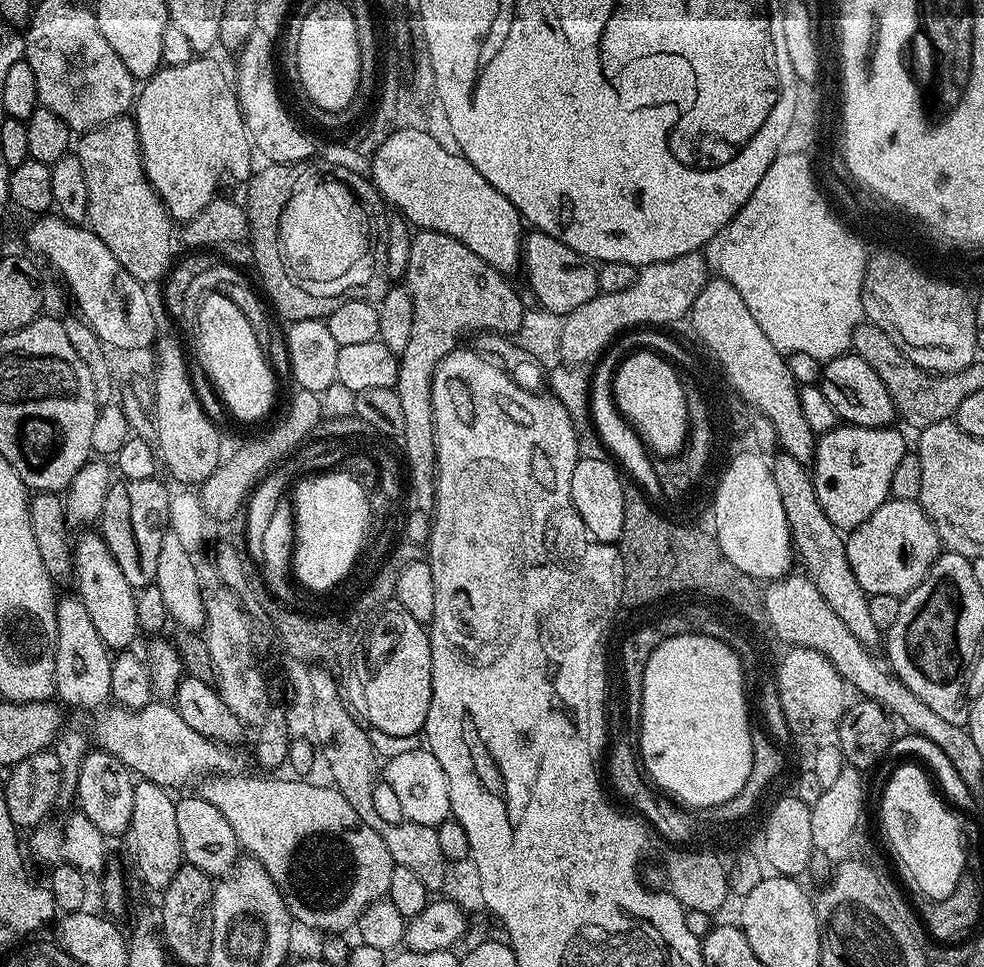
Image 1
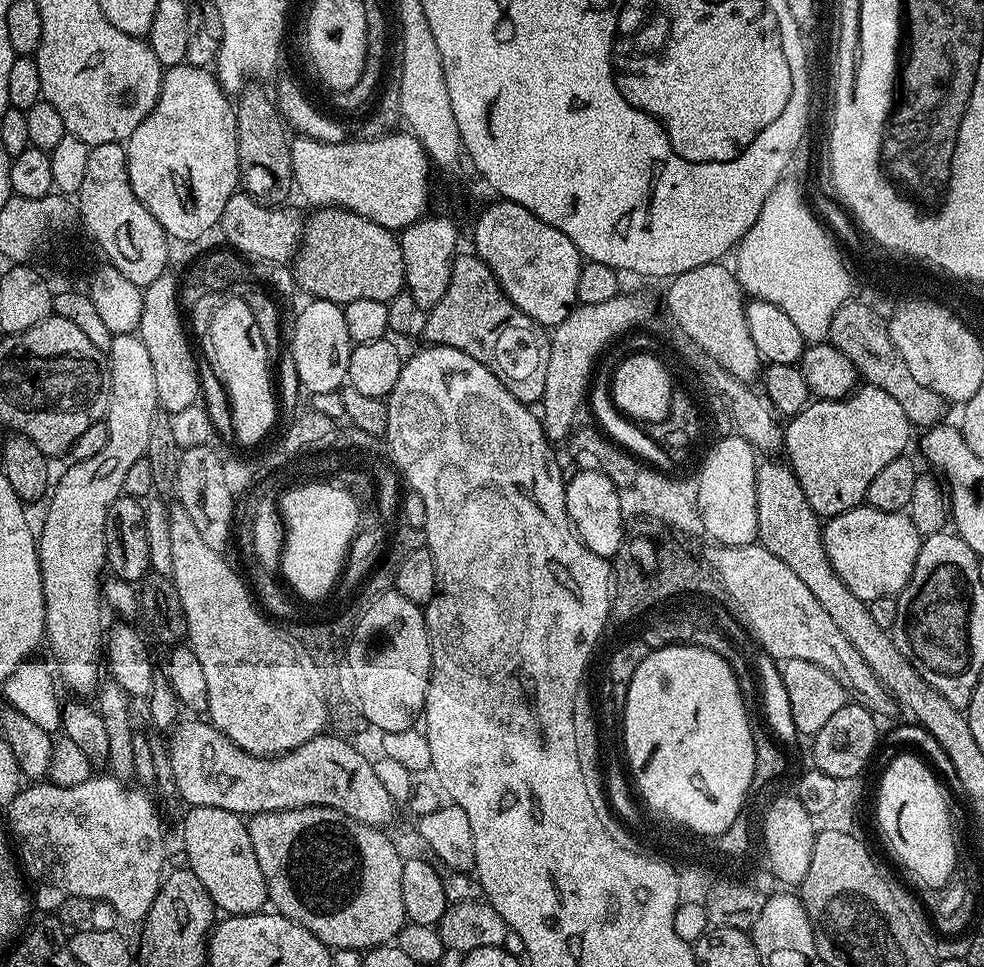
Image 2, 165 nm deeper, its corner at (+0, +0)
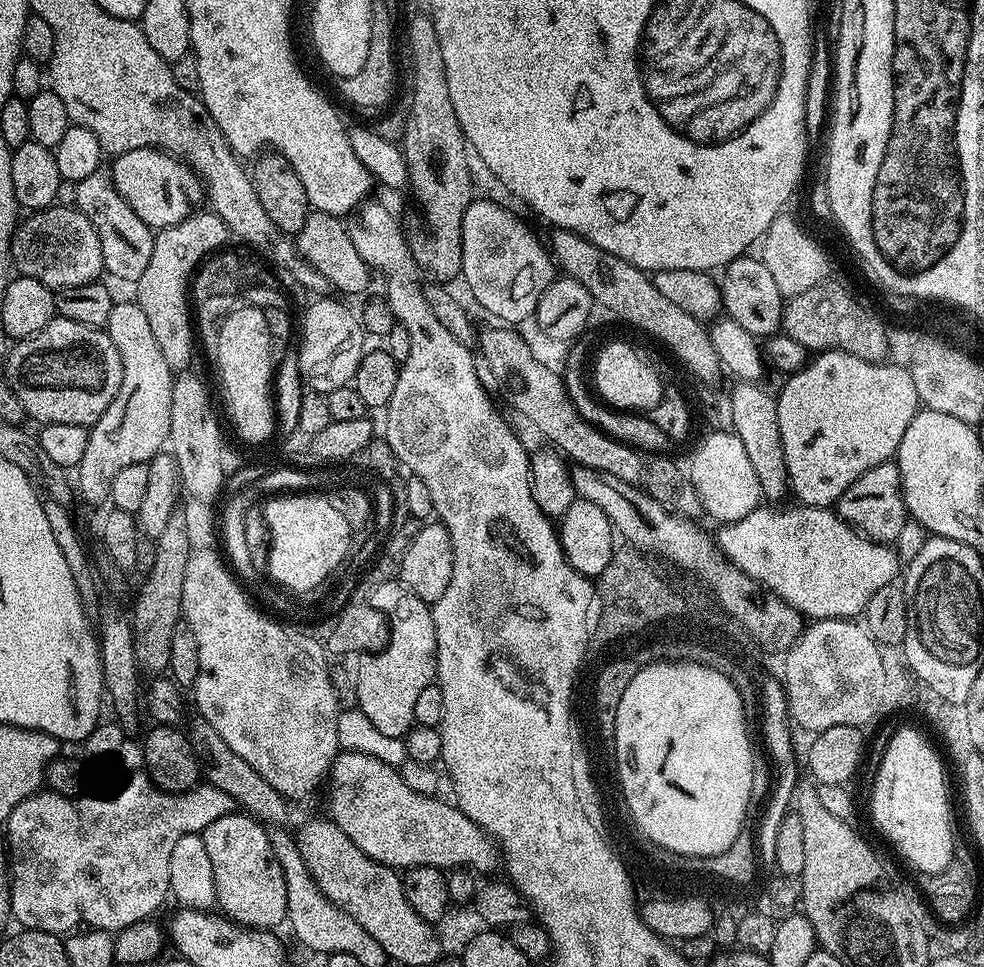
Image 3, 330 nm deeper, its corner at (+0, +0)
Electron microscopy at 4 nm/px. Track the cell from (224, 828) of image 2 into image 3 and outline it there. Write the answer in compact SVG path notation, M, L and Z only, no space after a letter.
M237 810L218 822L210 822L202 834L206 854L214 870L216 904L223 915L237 925L261 930L276 930L288 919L286 878L270 846L268 828L253 815Z

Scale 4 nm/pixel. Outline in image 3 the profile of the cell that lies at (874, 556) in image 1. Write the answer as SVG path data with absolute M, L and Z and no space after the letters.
M761 506L755 508L750 514L746 514L746 518L742 518L738 522L730 522L723 525L719 530L720 533L715 533L714 539L717 548L723 552L724 557L735 566L740 572L745 572L752 580L756 581L761 588L773 592L775 596L784 600L789 604L795 612L800 613L801 616L807 618L809 621L813 620L847 620L849 618L856 618L861 615L866 606L866 602L870 602L870 598L877 590L882 590L882 586L893 583L897 579L898 573L901 571L901 561L896 559L896 553L887 544L876 544L873 540L868 540L866 537L860 535L856 529L851 528L844 520L836 515L835 511L826 508L810 508L807 506L795 506L796 508L784 508L781 512L775 512L772 508Z

